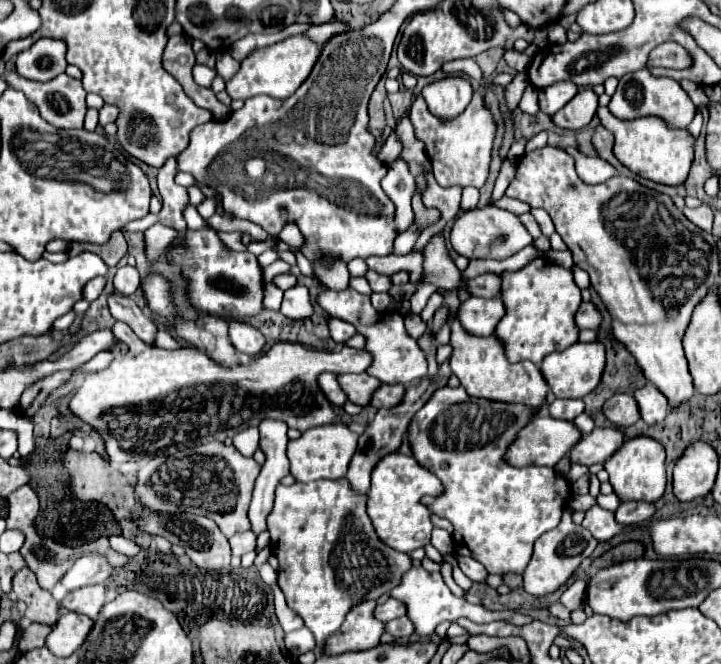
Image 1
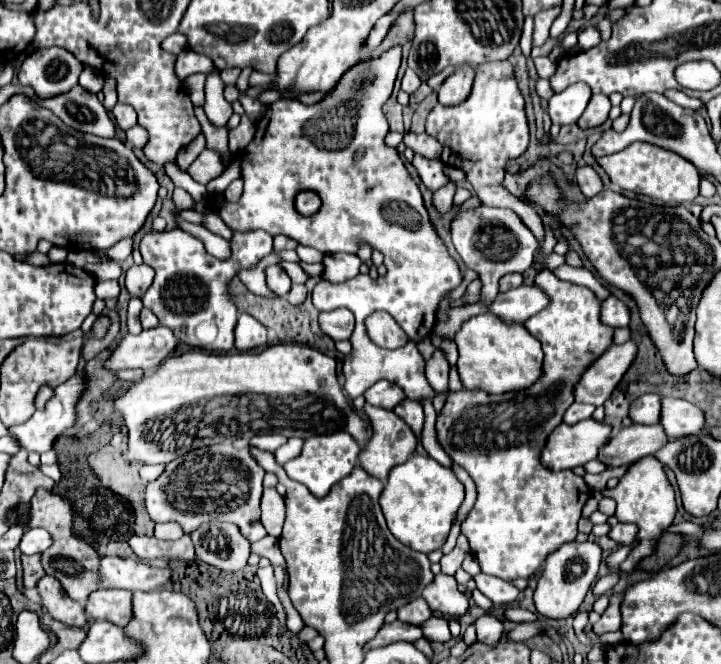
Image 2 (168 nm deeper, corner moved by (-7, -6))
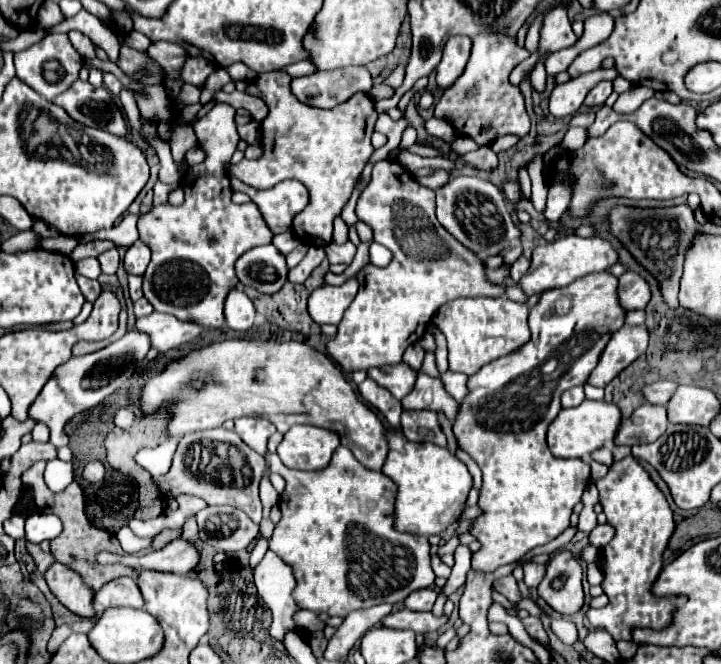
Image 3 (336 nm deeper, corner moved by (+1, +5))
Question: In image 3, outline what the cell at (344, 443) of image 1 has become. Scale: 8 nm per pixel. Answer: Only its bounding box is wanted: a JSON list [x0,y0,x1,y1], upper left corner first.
[278,425,340,471]

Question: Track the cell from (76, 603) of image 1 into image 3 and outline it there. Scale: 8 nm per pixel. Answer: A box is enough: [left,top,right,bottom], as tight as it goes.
[94,577,144,615]

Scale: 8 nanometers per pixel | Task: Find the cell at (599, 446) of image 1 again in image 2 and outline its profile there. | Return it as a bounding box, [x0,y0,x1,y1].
[598,424,668,468]

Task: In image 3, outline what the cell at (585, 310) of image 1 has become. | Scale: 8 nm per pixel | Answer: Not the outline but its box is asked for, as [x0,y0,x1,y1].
[620,273,652,311]

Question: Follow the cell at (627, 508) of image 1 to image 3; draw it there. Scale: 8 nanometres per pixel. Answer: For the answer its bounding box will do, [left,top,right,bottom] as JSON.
[588,523,614,549]

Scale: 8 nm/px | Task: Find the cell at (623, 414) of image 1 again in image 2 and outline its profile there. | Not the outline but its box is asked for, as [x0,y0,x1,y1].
[628,394,660,424]

